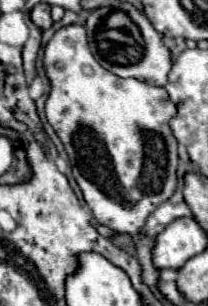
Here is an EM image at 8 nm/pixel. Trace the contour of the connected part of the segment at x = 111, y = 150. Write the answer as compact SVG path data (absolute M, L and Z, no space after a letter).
M61 27L45 47L43 57L45 77L49 79L49 97L45 103L47 121L59 135L69 155L73 177L83 191L85 205L91 209L97 223L113 229L119 235L137 235L143 231L147 217L165 203L177 189L177 141L169 121L177 115L175 103L163 87L149 85L137 79L121 79L103 69L87 43L85 27Z

